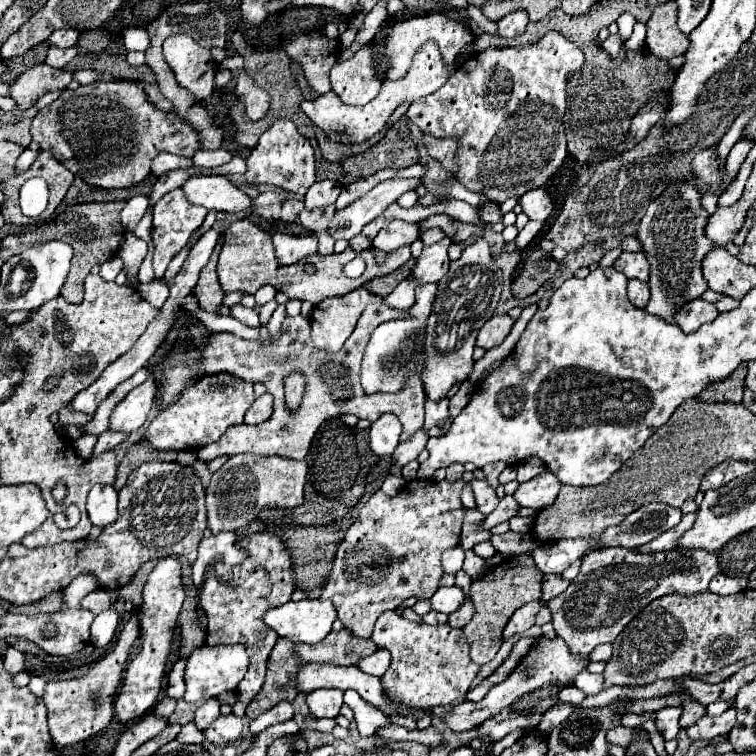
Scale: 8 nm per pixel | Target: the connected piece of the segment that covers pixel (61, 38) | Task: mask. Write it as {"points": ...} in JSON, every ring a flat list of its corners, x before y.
{"points":[[54,30,50,36,48,36,48,44,50,46,56,46,56,48,70,48,76,44,80,32,78,30]]}

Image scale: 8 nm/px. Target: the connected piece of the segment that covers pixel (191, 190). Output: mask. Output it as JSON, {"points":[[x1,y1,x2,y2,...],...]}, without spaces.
{"points":[[190,176,180,188,192,204,200,204,208,210,244,212,252,206,252,198,226,176]]}

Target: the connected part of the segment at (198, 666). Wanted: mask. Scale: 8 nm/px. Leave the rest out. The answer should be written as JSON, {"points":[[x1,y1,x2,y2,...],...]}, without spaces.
{"points":[[220,644,220,646,200,646,194,648,192,654,186,660,186,702,200,702,214,698,226,690,234,690,242,676,246,674,248,666,248,656,242,644]]}

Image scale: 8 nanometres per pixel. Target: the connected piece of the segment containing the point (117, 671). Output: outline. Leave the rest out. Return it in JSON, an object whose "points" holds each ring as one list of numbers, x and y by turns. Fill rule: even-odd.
{"points":[[132,612,130,620,126,622,126,626,122,628,122,632,116,640,114,650,108,656,104,656,100,662,96,662,86,676,74,678,74,680,46,682,42,700,48,708,48,730,50,730,50,738,56,748,64,748,64,746,82,742,82,740,98,734,100,730,104,730,110,724,110,720,114,716,114,700,116,700,116,692,118,692,118,686,122,680,122,670,124,670,130,648,132,648,134,640,138,638,138,634,140,634,138,614]]}

